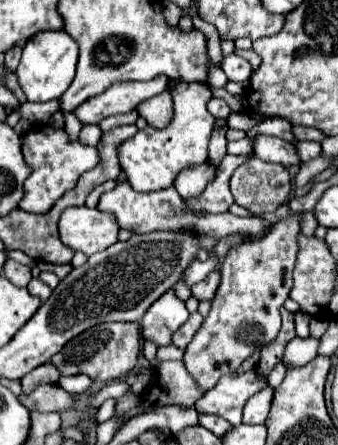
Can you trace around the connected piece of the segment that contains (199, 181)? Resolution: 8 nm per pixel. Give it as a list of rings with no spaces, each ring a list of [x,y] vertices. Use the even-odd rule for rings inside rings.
[[[203,162],[195,168],[187,168],[185,172],[181,172],[175,178],[173,186],[183,198],[191,198],[191,196],[197,196],[197,194],[203,192],[205,184],[209,184],[213,174],[215,174],[215,166],[209,164],[209,162]]]

